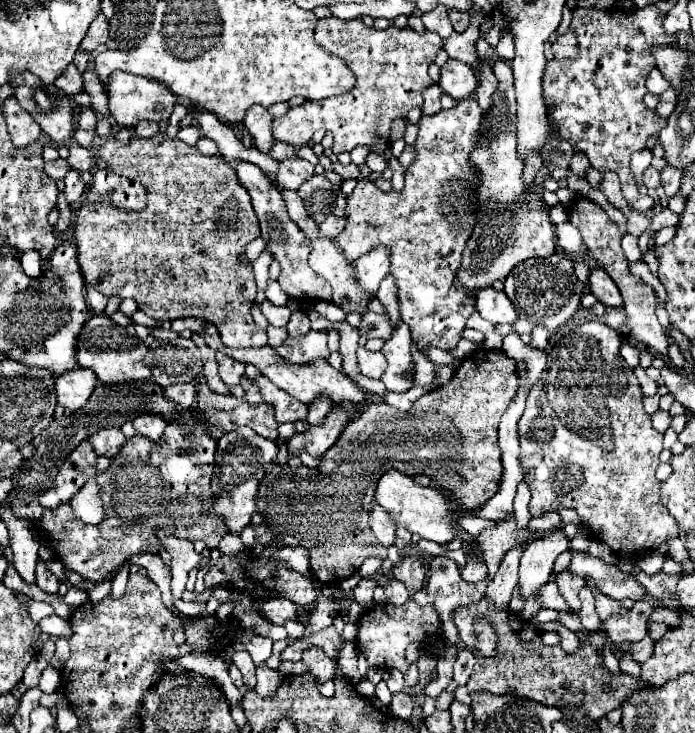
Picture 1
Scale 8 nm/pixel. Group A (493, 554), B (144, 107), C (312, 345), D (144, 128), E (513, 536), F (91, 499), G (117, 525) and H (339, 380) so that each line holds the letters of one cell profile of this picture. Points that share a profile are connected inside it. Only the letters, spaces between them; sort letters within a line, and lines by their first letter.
A E
B
C
D
F
G
H

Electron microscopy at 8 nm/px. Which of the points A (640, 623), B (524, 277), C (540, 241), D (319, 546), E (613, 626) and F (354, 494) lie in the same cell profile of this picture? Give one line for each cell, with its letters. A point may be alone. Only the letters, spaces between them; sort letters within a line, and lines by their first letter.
A E
B
C
D F

